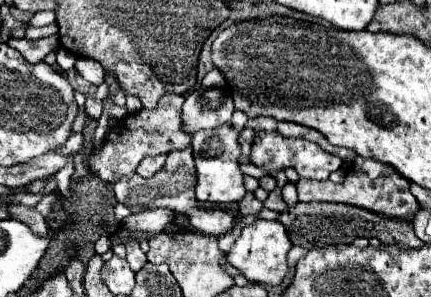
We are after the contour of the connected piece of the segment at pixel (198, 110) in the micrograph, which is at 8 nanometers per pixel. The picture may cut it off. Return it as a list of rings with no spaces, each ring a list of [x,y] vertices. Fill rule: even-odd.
[[[209,71],[199,89],[187,93],[183,103],[183,129],[195,133],[201,129],[215,129],[233,117],[233,97],[221,73]]]

